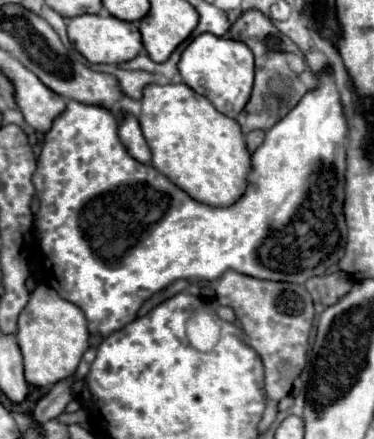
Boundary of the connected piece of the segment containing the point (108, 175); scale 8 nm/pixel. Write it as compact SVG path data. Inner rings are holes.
M330 69L320 75L320 87L308 91L300 103L266 133L264 143L252 153L244 195L228 207L204 205L152 165L138 163L122 147L116 129L118 121L110 109L70 99L66 111L46 133L38 157L38 171L32 177L40 199L36 235L44 253L46 283L56 289L62 299L84 311L90 333L106 337L122 329L126 323L134 321L146 299L176 279L212 281L224 271L234 269L258 279L302 285L310 277L324 275L326 269L334 265L334 251L336 263L342 259L348 231L342 215L348 127ZM320 169L328 169L328 183L316 183Z

